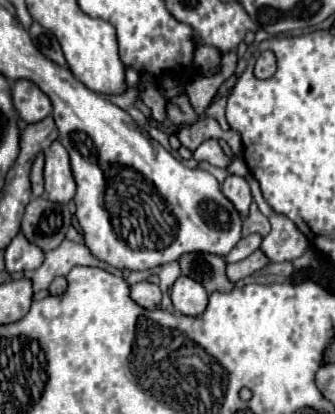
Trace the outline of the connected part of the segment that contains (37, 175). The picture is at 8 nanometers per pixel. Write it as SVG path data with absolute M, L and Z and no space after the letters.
M37 155L31 167L31 189L35 197L43 195L43 155Z

